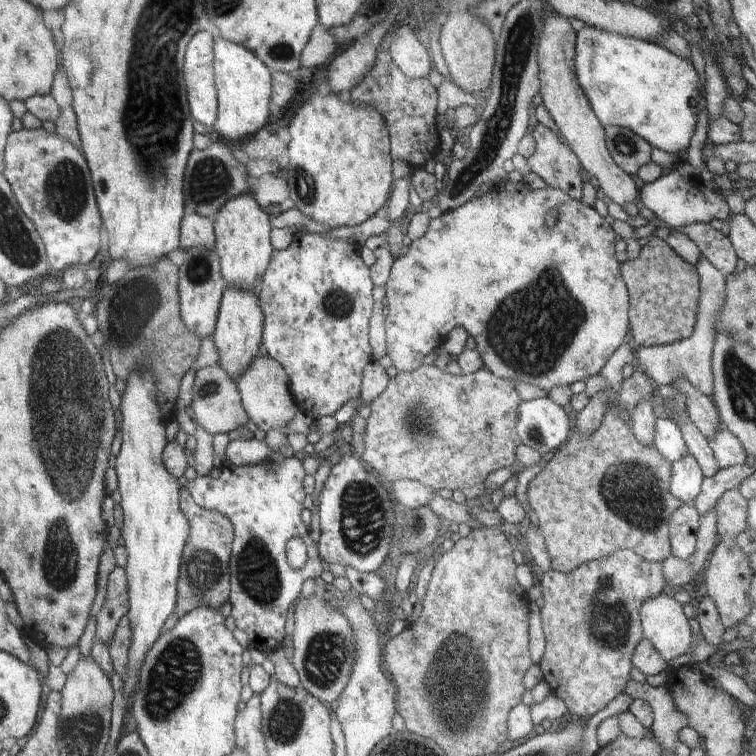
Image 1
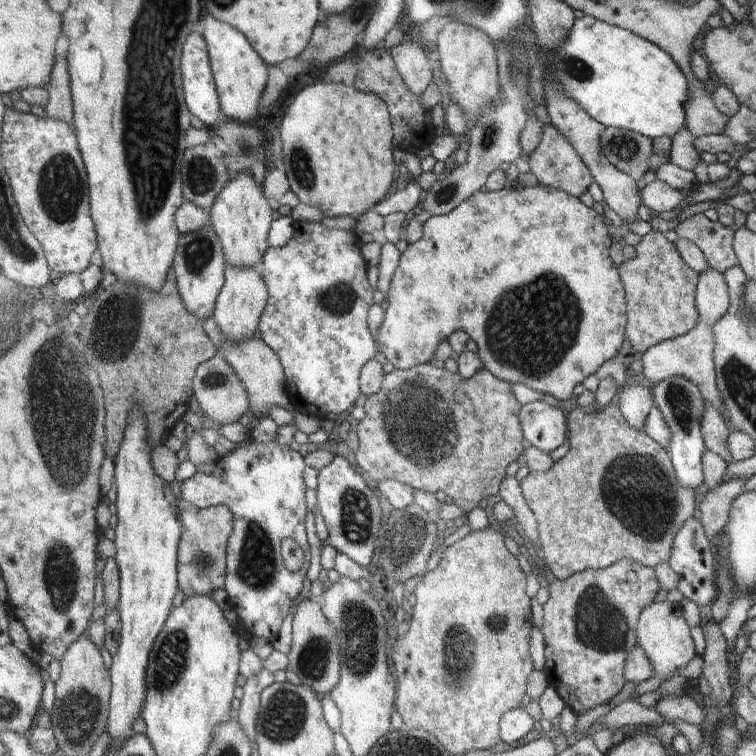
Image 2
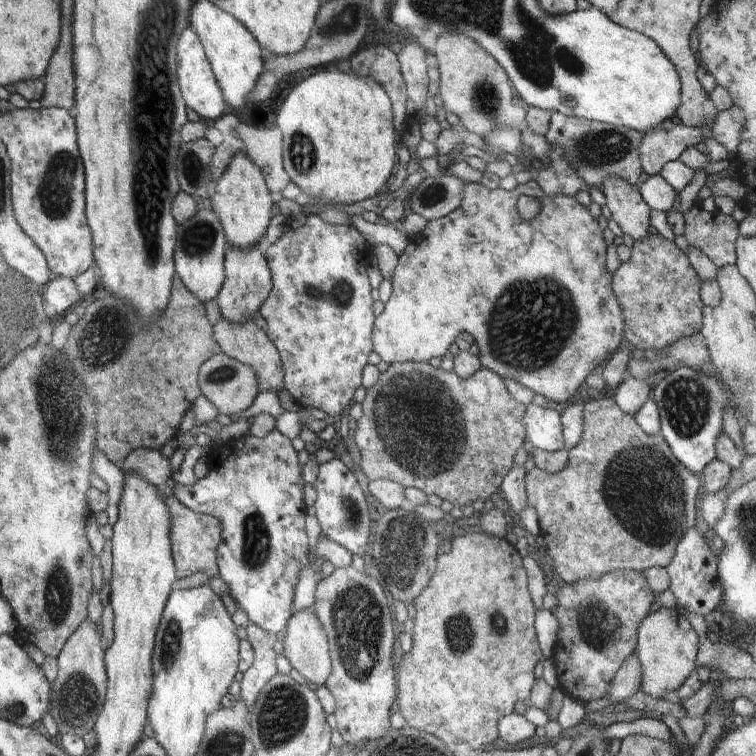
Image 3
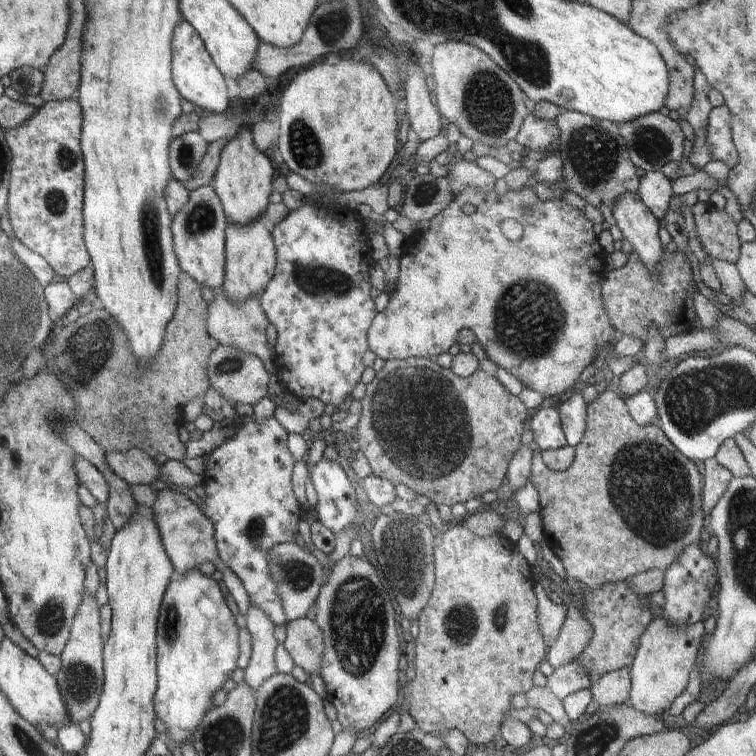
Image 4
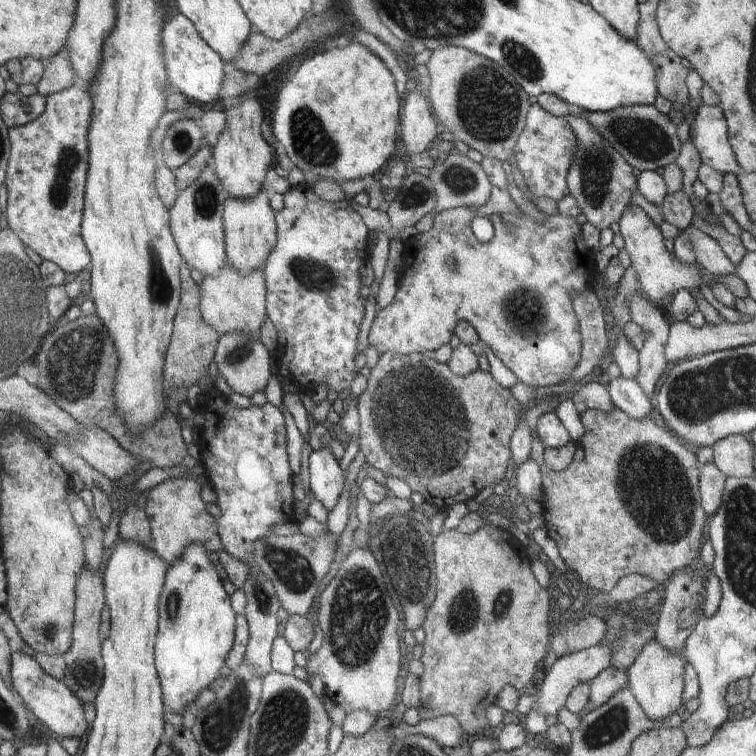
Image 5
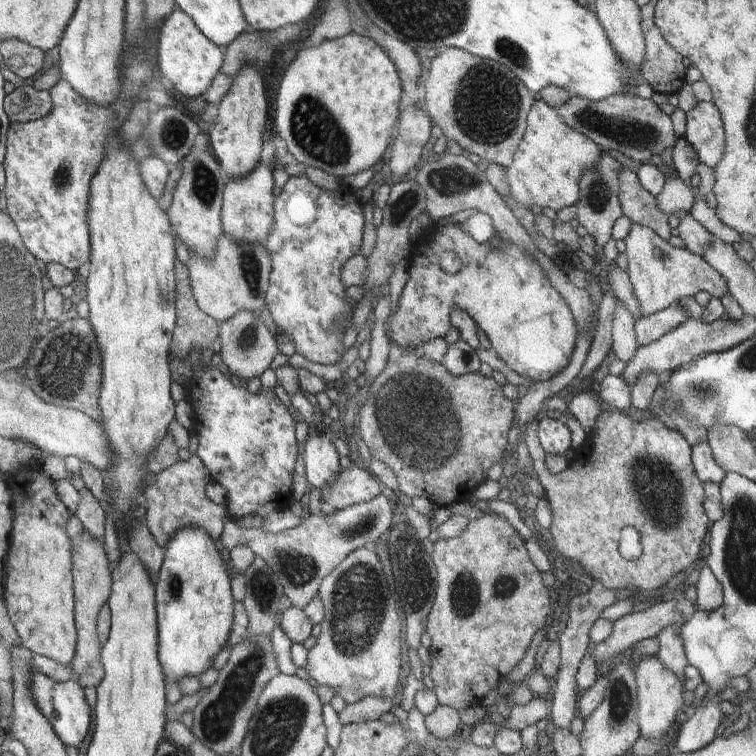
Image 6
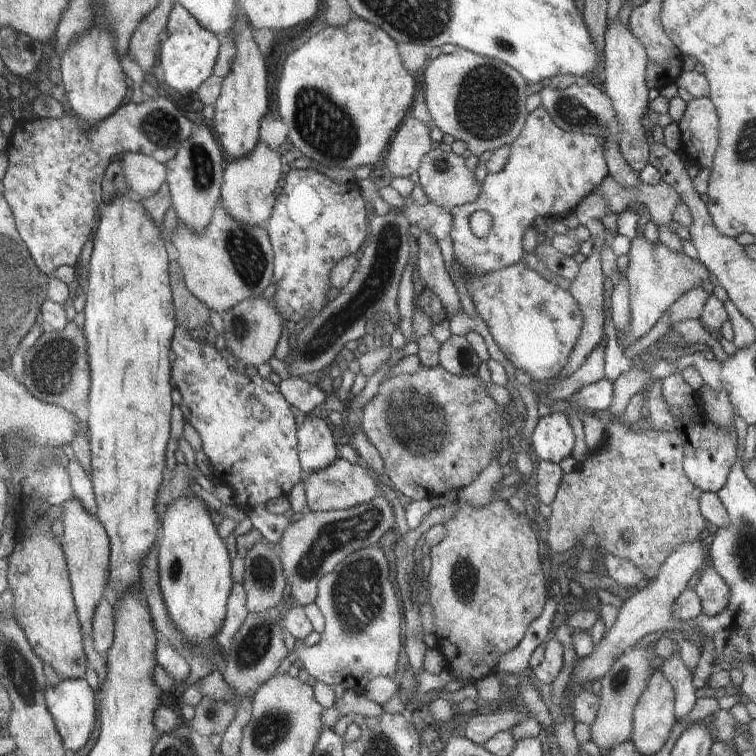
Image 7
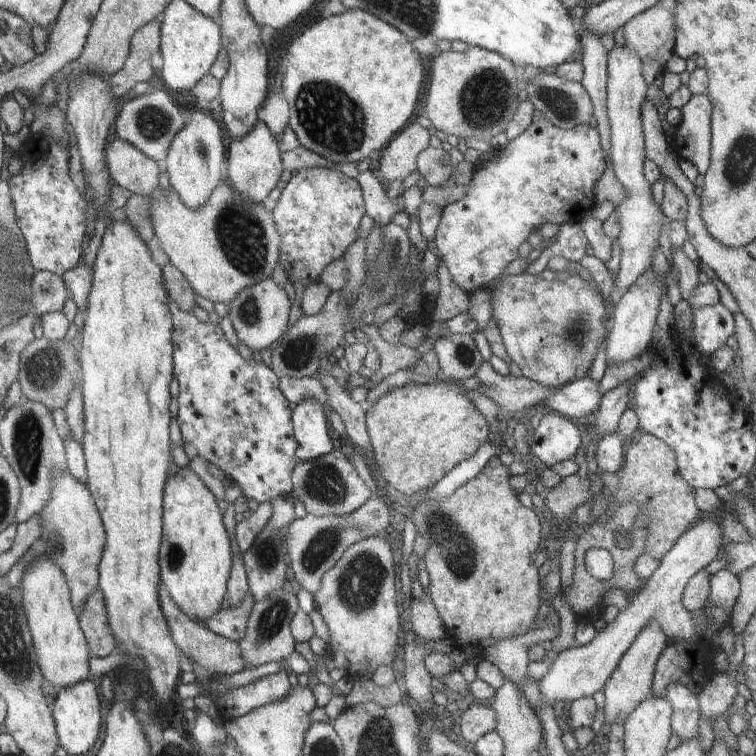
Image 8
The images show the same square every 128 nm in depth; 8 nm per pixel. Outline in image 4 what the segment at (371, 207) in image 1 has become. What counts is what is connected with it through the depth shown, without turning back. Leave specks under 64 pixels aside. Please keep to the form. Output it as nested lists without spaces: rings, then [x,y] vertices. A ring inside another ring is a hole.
[[[351,53],[337,55],[335,62],[317,60],[296,75],[280,100],[278,148],[286,166],[312,184],[326,184],[340,192],[363,190],[377,184],[399,148],[396,101],[397,96],[390,92],[382,74],[364,60],[354,61]]]

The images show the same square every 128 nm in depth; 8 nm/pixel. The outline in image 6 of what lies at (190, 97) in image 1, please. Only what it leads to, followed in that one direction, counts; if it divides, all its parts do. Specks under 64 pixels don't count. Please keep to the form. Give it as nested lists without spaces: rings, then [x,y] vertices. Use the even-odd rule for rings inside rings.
[[[182,10],[172,14],[158,34],[158,66],[160,74],[174,84],[175,90],[186,96],[202,96],[210,88],[224,62],[224,49],[216,46],[198,30],[194,21]]]

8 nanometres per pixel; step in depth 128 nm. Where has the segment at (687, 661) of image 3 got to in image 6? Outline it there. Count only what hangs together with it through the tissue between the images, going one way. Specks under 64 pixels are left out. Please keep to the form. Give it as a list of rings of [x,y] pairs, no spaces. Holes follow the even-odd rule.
[[[657,656],[644,658],[633,668],[637,682],[637,721],[642,737],[658,740],[664,736],[676,720],[676,712],[684,704],[682,698],[683,684],[677,674],[674,674]]]

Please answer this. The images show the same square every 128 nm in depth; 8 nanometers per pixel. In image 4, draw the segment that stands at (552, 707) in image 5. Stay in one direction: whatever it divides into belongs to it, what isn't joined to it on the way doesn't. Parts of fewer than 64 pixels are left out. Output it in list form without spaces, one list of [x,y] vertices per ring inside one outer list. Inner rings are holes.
[[[576,660],[564,664],[556,668],[554,672],[548,676],[548,684],[546,688],[562,701],[568,695],[574,694],[581,689],[590,689],[592,687],[590,678],[586,676],[586,672],[580,668],[580,664]]]

